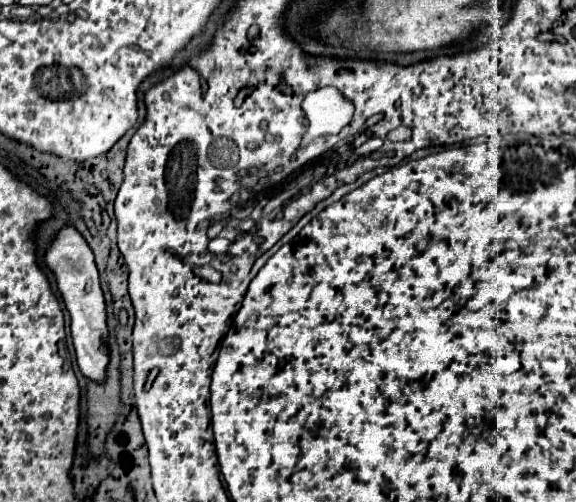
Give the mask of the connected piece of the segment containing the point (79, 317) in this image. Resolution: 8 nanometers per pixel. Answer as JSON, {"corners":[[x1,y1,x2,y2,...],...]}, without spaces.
{"corners":[[68,225,56,235,56,239,50,245,50,249,46,251,44,259,46,259,46,265,52,269,52,273,56,275,58,289,60,289,60,293,64,297,64,305,70,313,70,329,72,329,72,341,74,341,74,349,76,349,78,367,86,379,90,379,90,375,94,375,94,379,90,379,90,381,104,383,106,367,110,361,110,355,106,351,108,327,106,327,106,303,104,303,104,295,100,289,94,255,90,251,88,243,84,241,84,237,72,225]]}

